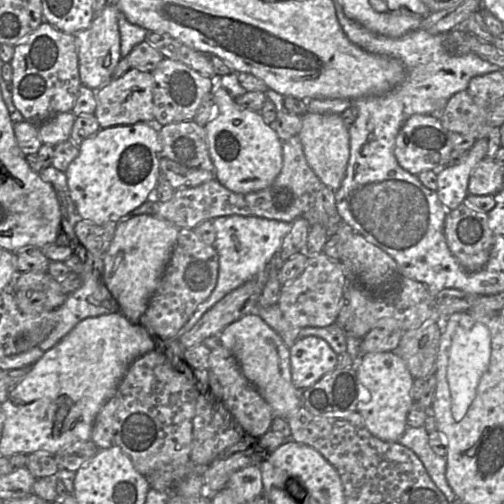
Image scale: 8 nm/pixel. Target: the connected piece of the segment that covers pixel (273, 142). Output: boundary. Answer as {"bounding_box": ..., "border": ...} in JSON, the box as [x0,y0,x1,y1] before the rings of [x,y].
{"bounding_box":[205,83,282,194],"border":[[[219,83],[212,89],[215,111],[205,125],[215,179],[232,192],[247,194],[260,191],[275,180],[282,169],[282,141],[266,124],[260,112],[239,106],[235,98]]]}

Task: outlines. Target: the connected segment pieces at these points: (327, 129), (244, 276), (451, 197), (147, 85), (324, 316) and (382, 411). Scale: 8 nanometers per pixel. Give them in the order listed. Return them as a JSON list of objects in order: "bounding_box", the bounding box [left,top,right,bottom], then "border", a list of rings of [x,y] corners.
[{"bounding_box":[297,112,350,190],"border":[[[307,112],[302,116],[302,127],[297,136],[303,146],[306,161],[319,180],[331,190],[338,190],[345,177],[350,152],[348,126],[341,116]]]},{"bounding_box":[179,216,292,334],"border":[[[222,216],[212,220],[216,232],[214,247],[219,256],[219,275],[211,295],[197,308],[179,334],[191,330],[201,317],[223,297],[253,279],[265,270],[274,256],[277,256],[285,235],[292,223],[265,219],[257,216]]]},{"bounding_box":[437,139,488,210],"border":[[[486,139],[476,140],[474,145],[468,150],[465,160],[459,164],[442,167],[437,172],[437,196],[439,201],[447,210],[456,209],[463,203],[468,195],[468,183],[472,171],[476,165],[486,157],[488,141]]]},{"bounding_box":[94,68,155,128],"border":[[[130,68],[119,78],[112,77],[96,90],[97,106],[94,115],[100,128],[155,123],[153,113],[153,77],[150,72]]]},{"bounding_box":[277,251,348,348],"border":[[[322,251],[306,256],[304,271],[291,282],[281,286],[277,302],[283,317],[290,324],[288,329],[278,333],[288,348],[300,338],[299,331],[301,328],[326,327],[335,323],[348,283],[340,261],[329,258]]]},{"bounding_box":[357,352,414,442],"border":[[[395,352],[368,353],[361,356],[357,368],[357,411],[369,432],[384,441],[398,442],[408,428],[407,415],[413,404],[411,390],[414,377]]]}]

